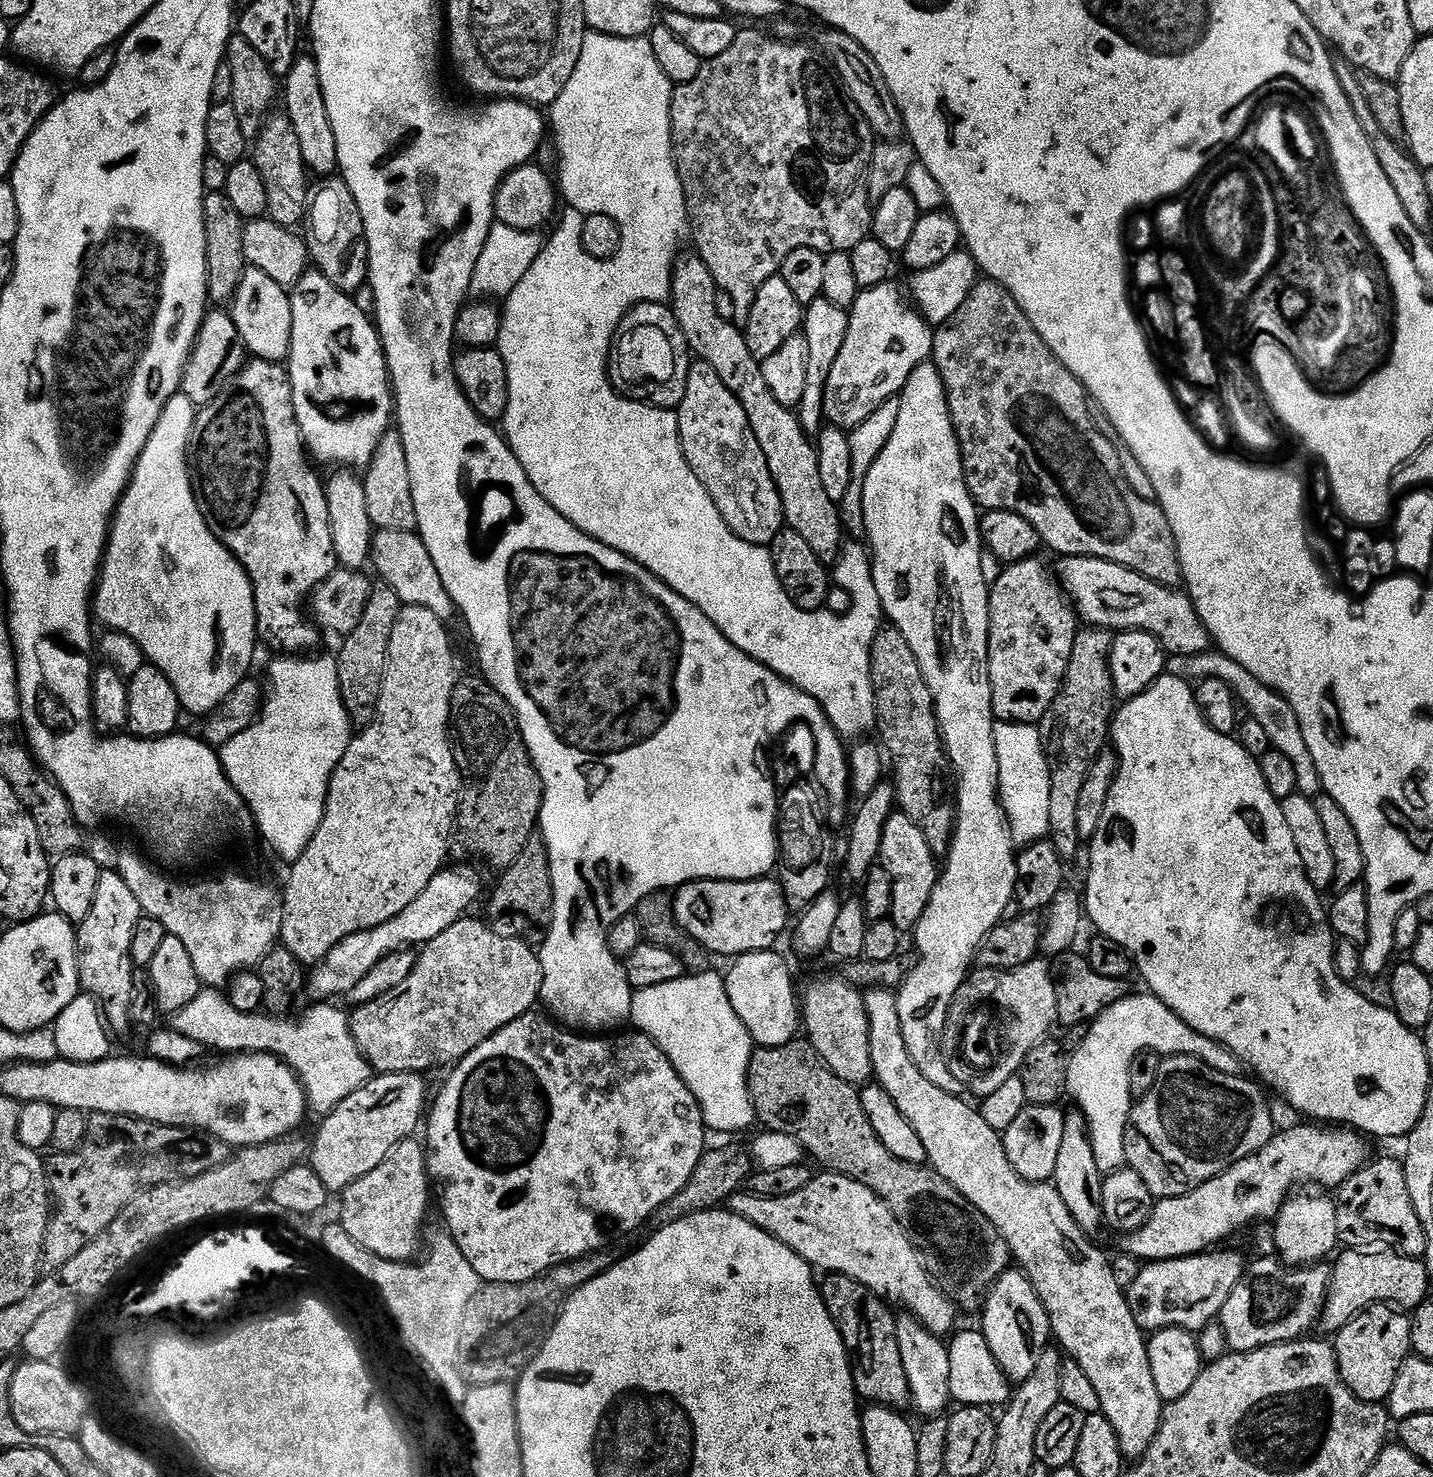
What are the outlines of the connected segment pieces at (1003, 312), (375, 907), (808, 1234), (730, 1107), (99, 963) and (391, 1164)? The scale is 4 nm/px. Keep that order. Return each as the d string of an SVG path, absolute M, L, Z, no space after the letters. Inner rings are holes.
M984 278L977 283L974 290L970 290L970 298L966 298L966 302L958 306L957 312L950 314L950 318L946 318L946 322L942 322L935 329L930 360L940 371L940 377L943 378L948 391L948 405L952 411L956 437L960 439L960 450L964 454L966 486L981 509L989 512L1010 510L1014 514L1022 514L1022 518L1026 518L1026 522L1030 522L1034 530L1038 530L1043 547L1053 548L1058 554L1057 557L1097 556L1118 566L1126 566L1167 588L1181 587L1180 555L1164 509L1156 500L1138 498L1138 494L1134 494L1130 482L1126 482L1124 477L1122 462L1118 462L1118 450L1114 450L1114 446L1101 434L1099 423L1092 416L1090 397L1084 391L1084 385L1078 378L1074 378L1074 374L1070 374L1068 367L1055 356L1050 346L1046 346L1042 334L1038 334L1038 330L1030 326L1030 318L1026 318L1022 306L1014 302L1012 295L1003 286Z
M422 606L401 607L398 622L394 622L394 634L390 634L390 654L382 682L382 694L378 698L376 717L367 726L359 729L358 734L353 735L352 744L346 750L346 754L342 754L342 762L338 762L328 783L328 797L322 814L322 822L310 846L302 850L298 859L291 861L292 873L288 876L288 885L283 885L282 888L284 909L282 910L280 940L283 947L288 948L290 954L294 954L294 958L299 960L301 965L319 964L326 958L326 954L330 954L330 950L334 950L334 946L338 946L342 938L355 932L370 930L374 926L382 926L382 922L388 922L390 918L402 914L402 910L406 910L406 906L410 906L410 902L414 902L414 898L418 898L418 894L422 894L422 890L426 890L426 886L430 886L432 879L445 867L444 859L448 856L448 843L451 842L452 836L454 840L454 825L458 820L458 809L462 799L462 781L452 753L452 737L448 723L452 713L450 698L454 694L458 671L456 672L456 656L452 653L452 640L444 628L447 628L445 621L440 620L438 614Z
M824 1170L813 1175L812 1180L802 1190L798 1190L798 1194L790 1194L786 1198L766 1198L757 1196L751 1190L741 1190L727 1200L726 1208L790 1246L790 1250L794 1250L794 1254L812 1265L813 1269L820 1271L821 1268L821 1273L849 1276L862 1282L862 1286L870 1289L875 1296L897 1309L902 1308L900 1310L915 1318L934 1335L944 1338L956 1328L956 1304L936 1285L928 1267L924 1265L920 1251L912 1244L912 1239L908 1237L896 1215L888 1209L886 1202L862 1182L843 1176L841 1172Z
M715 970L707 972L697 972L695 974L685 974L681 980L670 982L666 988L668 992L673 992L676 997L672 1000L668 1012L672 1016L680 1016L687 1010L692 1017L688 1021L672 1020L664 1028L664 1020L660 1017L660 1012L652 1008L648 1016L652 1020L644 1020L638 1024L639 1031L645 1036L649 1036L655 1044L659 1044L660 1049L670 1058L674 1070L686 1082L686 1086L694 1094L694 1098L700 1103L702 1118L705 1129L716 1132L744 1132L751 1124L757 1123L756 1111L750 1098L748 1089L748 1067L752 1061L754 1051L754 1041L752 1036L742 1026L742 1018L734 1014L734 1006L730 1006L728 992L724 988L725 977L720 976Z
M115 870L101 871L98 878L98 890L94 890L94 906L90 906L90 914L76 928L76 965L80 975L80 987L91 996L104 1014L105 1021L113 1033L124 1032L130 1028L128 1011L134 990L134 972L136 965L132 963L130 942L134 938L134 926L138 926L142 913L138 906L138 898L130 891L130 886Z
M419 1139L398 1142L390 1154L366 1178L345 1188L340 1200L338 1223L370 1254L383 1260L408 1262L421 1251L420 1227L428 1216L428 1153ZM418 1251L416 1254L415 1252ZM413 1255L413 1256L412 1256Z

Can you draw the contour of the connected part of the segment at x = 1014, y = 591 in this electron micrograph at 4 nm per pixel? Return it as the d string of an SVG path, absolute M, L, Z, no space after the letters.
M1040 558L1007 565L988 593L988 673L992 695L992 715L997 721L1036 724L1050 710L1064 683L1070 650L1078 631L1078 617L1057 577Z

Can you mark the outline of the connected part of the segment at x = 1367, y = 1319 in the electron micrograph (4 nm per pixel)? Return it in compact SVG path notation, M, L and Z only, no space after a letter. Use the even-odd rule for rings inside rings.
M1374 1304L1335 1333L1334 1347L1342 1382L1350 1386L1354 1395L1375 1404L1387 1401L1404 1361L1412 1352L1412 1317L1393 1305Z

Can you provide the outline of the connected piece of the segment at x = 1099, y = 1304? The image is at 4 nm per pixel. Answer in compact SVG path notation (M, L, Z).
M869 988L863 993L864 1005L866 1006L866 1018L870 1026L870 1062L872 1063L872 1076L875 1083L882 1086L882 1090L886 1090L886 1094L890 1094L890 1098L894 1101L894 1106L898 1106L898 1110L902 1110L902 1115L906 1117L906 1122L910 1122L910 1126L914 1126L914 1131L918 1133L918 1138L922 1138L922 1146L926 1146L926 1154L928 1155L927 1163L942 1178L946 1178L946 1182L950 1182L950 1186L954 1186L954 1190L961 1192L971 1204L974 1205L982 1214L986 1214L986 1218L990 1218L990 1222L994 1222L994 1226L1002 1234L1002 1238L1006 1238L1008 1249L1012 1251L1013 1261L1022 1269L1030 1283L1034 1286L1034 1290L1038 1294L1038 1298L1042 1298L1042 1306L1046 1306L1046 1314L1050 1318L1050 1326L1052 1327L1052 1336L1061 1344L1059 1347L1071 1359L1078 1362L1078 1366L1082 1366L1082 1370L1086 1370L1086 1378L1090 1378L1094 1390L1098 1390L1098 1402L1100 1403L1100 1411L1110 1422L1110 1426L1114 1426L1114 1434L1118 1434L1118 1446L1122 1446L1122 1454L1125 1458L1139 1458L1143 1456L1144 1451L1150 1446L1150 1442L1154 1442L1154 1438L1160 1429L1160 1423L1164 1421L1165 1401L1158 1394L1158 1390L1154 1387L1154 1373L1150 1370L1150 1354L1148 1353L1148 1342L1144 1329L1138 1326L1138 1322L1132 1313L1132 1307L1128 1305L1128 1297L1126 1295L1125 1285L1120 1285L1120 1280L1116 1277L1116 1272L1112 1269L1112 1264L1108 1261L1108 1256L1095 1244L1093 1237L1082 1230L1082 1226L1078 1226L1078 1222L1074 1222L1074 1214L1070 1214L1070 1210L1066 1210L1066 1202L1062 1202L1062 1194L1058 1194L1055 1183L1030 1182L1026 1178L1022 1178L1018 1174L1018 1170L1014 1170L1014 1166L1010 1166L1010 1158L1006 1158L1006 1150L1001 1133L990 1130L989 1124L982 1119L979 1107L967 1104L964 1096L955 1096L946 1090L942 1090L942 1086L934 1086L934 1082L930 1082L930 1078L926 1078L926 1074L922 1074L922 1070L918 1070L918 1066L914 1066L914 1062L910 1058L910 1054L906 1050L906 1038L902 1038L902 1018L898 1018L898 1002L896 1001L897 993L890 988Z

